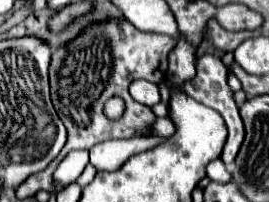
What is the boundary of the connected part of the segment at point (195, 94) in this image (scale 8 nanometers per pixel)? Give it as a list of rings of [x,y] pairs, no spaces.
[[[203,55],[203,57],[197,59],[197,75],[193,79],[189,79],[187,83],[183,83],[181,89],[183,89],[185,95],[193,97],[195,101],[199,101],[199,103],[203,103],[203,105],[219,111],[221,117],[225,119],[227,129],[229,129],[229,137],[227,137],[221,161],[225,165],[231,165],[235,161],[239,149],[241,149],[241,143],[243,143],[243,121],[239,117],[239,109],[237,109],[237,105],[233,101],[233,91],[227,85],[227,67],[221,63],[219,57],[215,57],[215,55]]]

